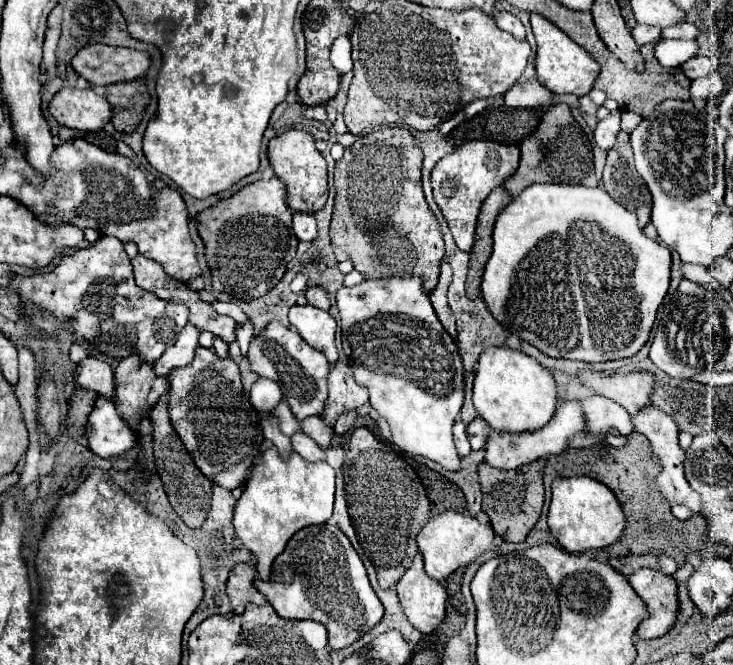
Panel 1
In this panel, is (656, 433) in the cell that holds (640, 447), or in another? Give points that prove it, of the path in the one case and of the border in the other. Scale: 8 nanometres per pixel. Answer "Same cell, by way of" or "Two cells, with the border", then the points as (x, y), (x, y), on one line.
Two cells, with the border (633, 431), (639, 432), (648, 438), (657, 461), (660, 461), (661, 470), (655, 477), (654, 487), (661, 493), (662, 498)

